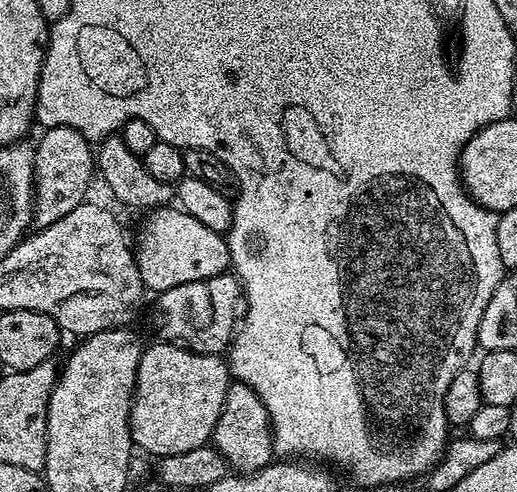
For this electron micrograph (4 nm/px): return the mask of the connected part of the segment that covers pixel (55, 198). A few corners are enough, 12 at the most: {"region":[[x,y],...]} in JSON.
{"region":[[70,126],[34,144],[37,229],[89,199],[93,145]]}

